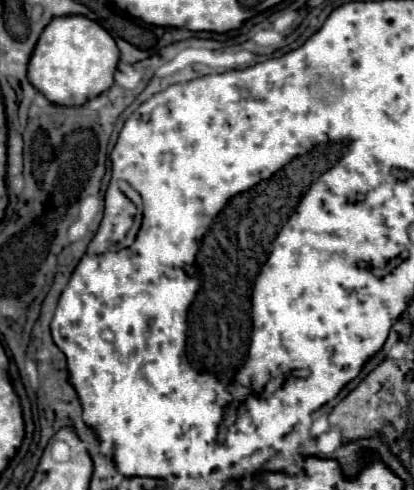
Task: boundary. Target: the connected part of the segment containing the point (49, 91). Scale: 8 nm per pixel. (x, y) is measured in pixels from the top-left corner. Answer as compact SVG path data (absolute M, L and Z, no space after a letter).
M83 16L59 20L53 18L45 26L37 42L37 48L33 50L27 78L53 104L65 106L65 102L57 102L57 94L71 94L77 96L77 102L73 106L83 106L87 100L93 100L95 96L111 88L117 62L119 62L119 48L103 26Z

